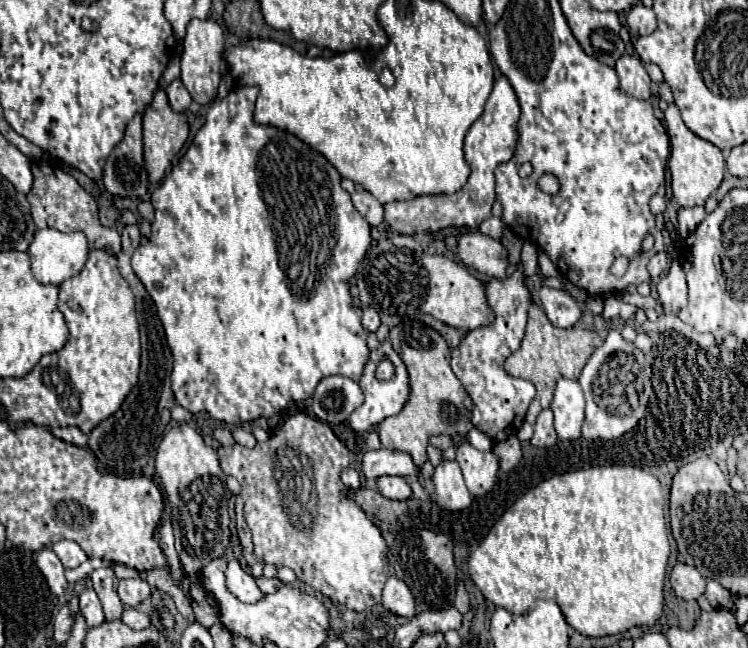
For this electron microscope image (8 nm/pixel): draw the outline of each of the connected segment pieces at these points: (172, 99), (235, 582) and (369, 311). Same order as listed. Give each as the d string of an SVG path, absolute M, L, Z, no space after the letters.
M176 79L174 83L170 83L170 87L166 87L166 95L168 95L168 103L176 113L182 113L188 109L188 105L192 103L190 93L186 91L186 87L182 87L182 81Z
M232 559L228 563L226 585L228 585L230 593L234 593L242 603L256 603L264 597L264 593L256 585L256 581L248 573L244 573L244 569L240 567L240 563L236 559Z
M364 307L362 325L364 325L366 331L376 331L380 327L380 315L378 315L378 311L372 309L372 307Z

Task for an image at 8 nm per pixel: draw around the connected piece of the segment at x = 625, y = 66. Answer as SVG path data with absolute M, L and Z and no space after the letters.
M622 55L616 63L616 73L620 79L620 87L636 99L650 99L650 77L636 55Z

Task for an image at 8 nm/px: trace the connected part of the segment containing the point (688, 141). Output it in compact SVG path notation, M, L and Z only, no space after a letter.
M672 103L664 111L664 125L666 133L670 137L670 159L668 159L668 169L672 175L672 191L674 191L674 201L680 207L696 207L704 205L704 201L720 187L722 177L724 177L724 157L722 151L712 145L710 141L700 139L694 135L682 121L678 107Z

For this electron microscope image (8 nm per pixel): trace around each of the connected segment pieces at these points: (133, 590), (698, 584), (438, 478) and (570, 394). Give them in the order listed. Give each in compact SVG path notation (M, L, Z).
M124 579L118 585L118 595L122 603L128 607L138 607L152 592L152 587L144 579Z
M686 563L674 565L670 573L670 583L674 593L682 599L698 599L700 595L704 595L704 589L706 589L706 579Z
M442 461L434 471L436 503L448 511L462 511L470 507L470 491L462 479L460 467L456 461Z
M558 379L550 409L554 413L554 427L558 439L578 439L580 427L584 423L584 397L580 383L572 379Z

